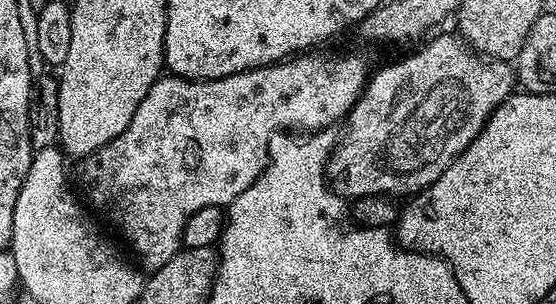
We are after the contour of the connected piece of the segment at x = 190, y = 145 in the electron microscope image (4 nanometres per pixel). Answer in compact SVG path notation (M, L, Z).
M355 53L349 54L348 57L311 56L315 55L296 55L282 63L266 65L260 69L250 69L244 73L234 73L212 81L190 81L174 75L160 76L159 80L153 83L153 87L149 87L149 95L145 95L145 99L141 99L141 107L137 107L137 115L133 115L133 119L129 119L129 127L125 127L125 131L121 131L121 135L117 135L117 139L113 139L82 162L83 189L87 192L88 199L91 200L92 206L90 205L90 208L96 214L98 214L97 212L104 213L119 228L120 235L131 244L132 251L139 256L140 262L138 261L138 264L144 270L154 271L165 267L165 263L169 263L169 259L173 259L173 255L179 252L185 223L189 223L189 215L193 215L193 211L201 211L201 207L230 205L233 199L237 199L237 195L241 195L241 191L248 189L261 176L263 166L268 162L267 148L272 135L280 131L326 129L334 126L334 121L342 122L351 112L356 101L363 94L363 86L369 80L369 68L367 69L366 63Z

